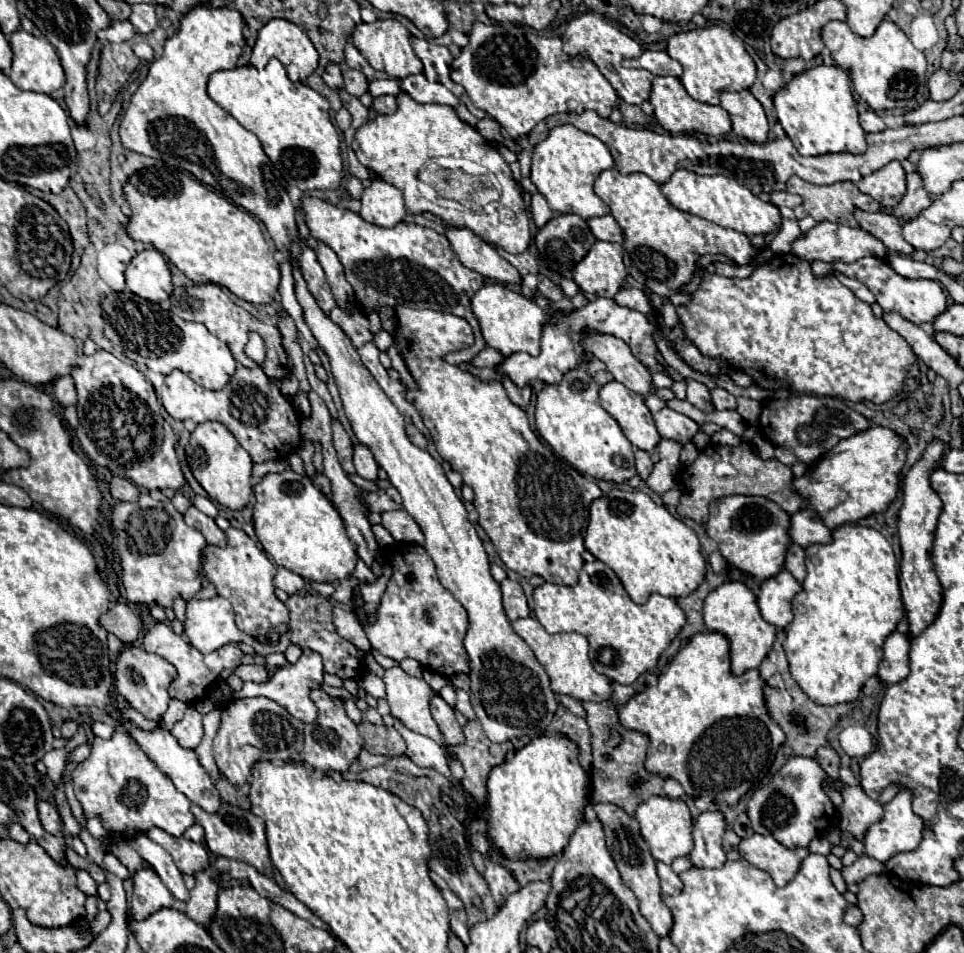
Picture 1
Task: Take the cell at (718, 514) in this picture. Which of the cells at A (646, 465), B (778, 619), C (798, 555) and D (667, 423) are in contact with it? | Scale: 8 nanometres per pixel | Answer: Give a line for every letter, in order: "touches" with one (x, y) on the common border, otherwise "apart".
A: apart
B: touches (771, 576)
C: touches (785, 555)
D: apart

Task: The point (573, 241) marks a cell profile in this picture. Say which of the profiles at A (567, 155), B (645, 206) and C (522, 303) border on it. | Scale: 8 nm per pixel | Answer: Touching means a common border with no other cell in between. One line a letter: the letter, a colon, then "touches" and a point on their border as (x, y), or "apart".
A: touches (572, 213)
B: apart
C: apart

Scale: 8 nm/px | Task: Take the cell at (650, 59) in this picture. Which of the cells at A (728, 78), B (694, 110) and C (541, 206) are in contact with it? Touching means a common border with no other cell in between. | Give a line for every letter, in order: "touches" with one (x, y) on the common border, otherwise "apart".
A: touches (677, 61)
B: touches (668, 75)
C: apart

